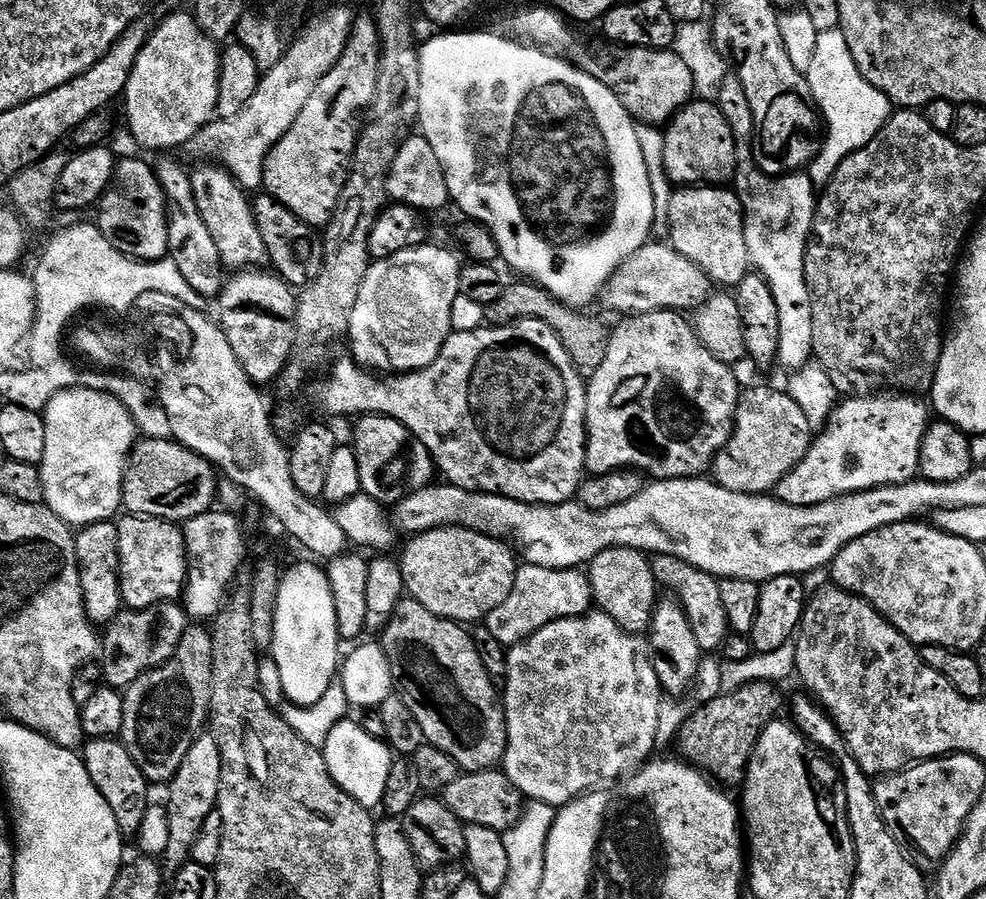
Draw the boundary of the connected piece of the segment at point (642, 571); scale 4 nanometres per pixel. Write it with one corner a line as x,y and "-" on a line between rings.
628,548
603,550
587,565
586,575
592,587
595,607
599,611
614,618
624,632
632,635
641,635
649,629
658,602
658,583
653,565
645,553

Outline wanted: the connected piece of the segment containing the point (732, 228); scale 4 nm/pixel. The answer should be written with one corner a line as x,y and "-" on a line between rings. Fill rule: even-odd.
728,186
677,187
670,198
667,239
678,254
697,264
717,285
735,286
750,275
744,210
739,195

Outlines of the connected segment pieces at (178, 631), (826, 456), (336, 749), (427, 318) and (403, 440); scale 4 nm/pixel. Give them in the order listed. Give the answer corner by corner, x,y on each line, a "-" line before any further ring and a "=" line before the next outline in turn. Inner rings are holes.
171,600
136,611
124,610
107,629
108,637
102,640
103,683
107,687
125,690
135,680
143,681
148,672
167,664
178,650
190,625
189,613
183,603
=
852,394
845,404
837,403
802,462
777,482
775,498
790,506
812,507
836,496
917,479
930,408
916,399
912,394
=
345,718
330,730
322,751
334,782
343,792
350,794
363,808
376,810
381,807
394,763
394,753
383,739
371,737
360,722
=
425,242
419,248
407,248
385,260
372,260
369,263
350,314
347,335
347,339
352,340
351,359
361,368
376,374
403,374
417,372
434,362
454,331
452,311
456,308
456,299
460,300
462,296
462,260
452,248
451,250
=
379,414
361,415
355,424
354,451
360,471
360,490
363,495
369,496
379,504
395,506
412,492
433,483
432,475
437,475
438,472
435,460
425,448
410,443
408,429
403,428
394,417

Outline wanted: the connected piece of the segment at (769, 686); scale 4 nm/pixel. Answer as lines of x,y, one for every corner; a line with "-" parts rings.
752,683
740,689
725,691
713,700
706,701
697,712
693,711
682,725
676,735
675,747
680,747
681,754
685,756
683,759
689,765
707,774
717,785
743,785
748,759
752,756
762,730
777,719
780,696
776,690
778,688
775,683

